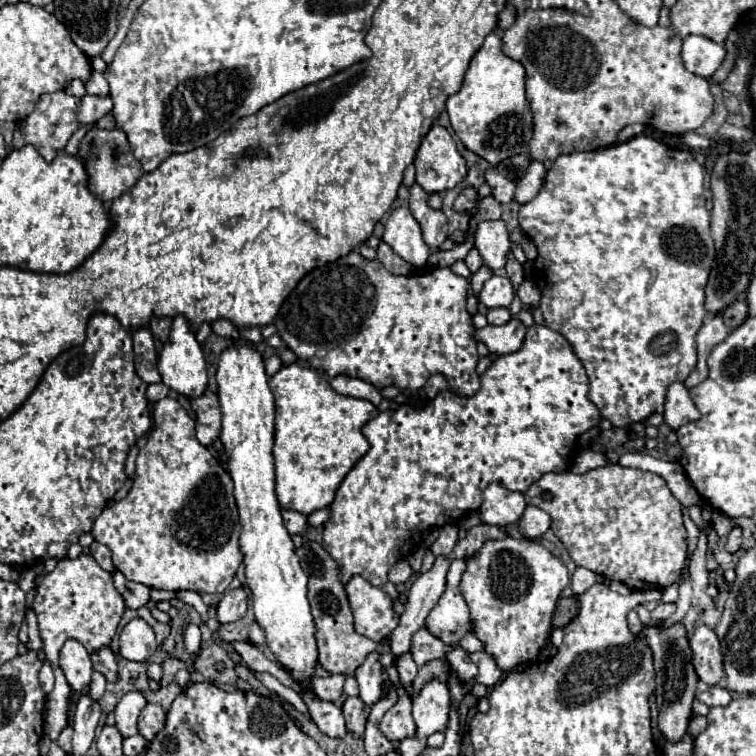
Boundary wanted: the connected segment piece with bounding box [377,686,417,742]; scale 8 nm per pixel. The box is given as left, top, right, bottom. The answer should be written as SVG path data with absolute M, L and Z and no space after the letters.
M403 686L397 688L397 694L399 694L397 704L377 724L379 730L391 742L405 740L405 738L413 738L417 734L417 726L415 726L415 720L413 720L413 714L411 714L411 698L403 690Z

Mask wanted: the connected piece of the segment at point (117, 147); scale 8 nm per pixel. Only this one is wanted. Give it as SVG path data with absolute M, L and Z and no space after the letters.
M93 128L91 132L87 132L79 146L79 158L83 160L89 174L89 190L103 202L111 202L121 194L125 194L143 174L139 160L135 160L135 156L131 154L131 146L125 134L117 128L115 130Z

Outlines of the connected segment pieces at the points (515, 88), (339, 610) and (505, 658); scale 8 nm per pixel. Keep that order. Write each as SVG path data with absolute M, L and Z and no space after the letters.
M489 34L479 52L471 58L461 90L447 98L447 112L453 132L465 148L485 158L491 166L529 152L533 122L525 98L525 70L517 60L501 52L501 38L497 34Z
M305 542L301 548L297 548L297 556L301 560L303 572L309 576L307 584L307 598L311 604L311 614L315 620L315 640L319 648L319 664L329 674L345 674L353 676L355 668L363 662L363 658L377 650L377 644L371 642L367 636L361 636L355 632L353 626L353 612L347 602L347 594L343 584L339 582L339 566L337 562L325 552L323 546L315 542Z
M511 538L485 542L479 554L467 560L467 568L461 578L461 594L471 610L473 634L485 644L485 652L491 654L497 662L497 668L503 672L511 672L519 664L535 662L543 646L551 636L551 620L557 608L559 594L569 584L567 566L555 558L545 546L527 538Z

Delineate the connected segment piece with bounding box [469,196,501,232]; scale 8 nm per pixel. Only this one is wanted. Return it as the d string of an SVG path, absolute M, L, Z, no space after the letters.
M487 196L479 202L479 214L475 214L475 218L471 218L469 230L473 232L477 222L481 222L481 220L499 220L499 218L501 218L501 204L493 196Z

